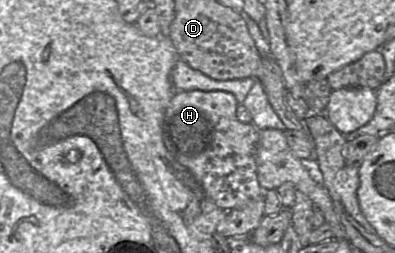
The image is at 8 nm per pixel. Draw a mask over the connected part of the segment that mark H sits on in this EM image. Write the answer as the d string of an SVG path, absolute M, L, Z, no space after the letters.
M178 91L165 111L162 137L171 155L193 175L222 210L246 206L264 197L258 183L255 153L259 130L237 119L238 102L226 91Z

